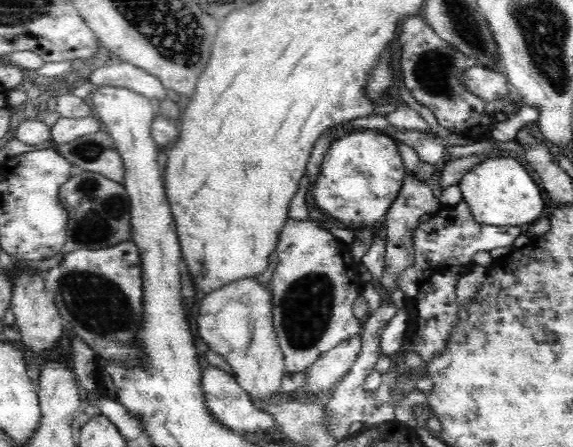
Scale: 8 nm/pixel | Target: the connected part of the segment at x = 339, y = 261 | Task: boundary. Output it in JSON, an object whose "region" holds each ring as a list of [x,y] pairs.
{"region":[[[288,218],[276,243],[278,263],[273,271],[273,324],[279,346],[285,356],[286,372],[302,372],[315,365],[319,357],[334,349],[347,337],[361,333],[361,321],[353,314],[353,303],[363,285],[352,261],[350,246],[325,231],[315,222]]]}

